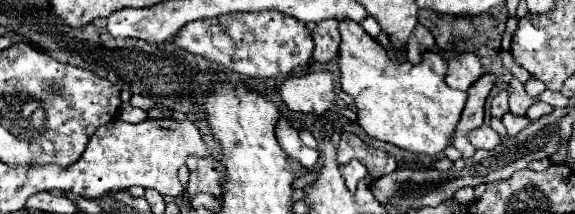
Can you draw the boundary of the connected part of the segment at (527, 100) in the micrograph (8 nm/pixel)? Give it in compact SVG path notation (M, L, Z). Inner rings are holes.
M515 78L509 82L509 92L511 92L511 96L509 96L509 110L511 110L511 114L525 116L527 108L533 104L533 98L525 92L523 84L519 80L515 80Z

